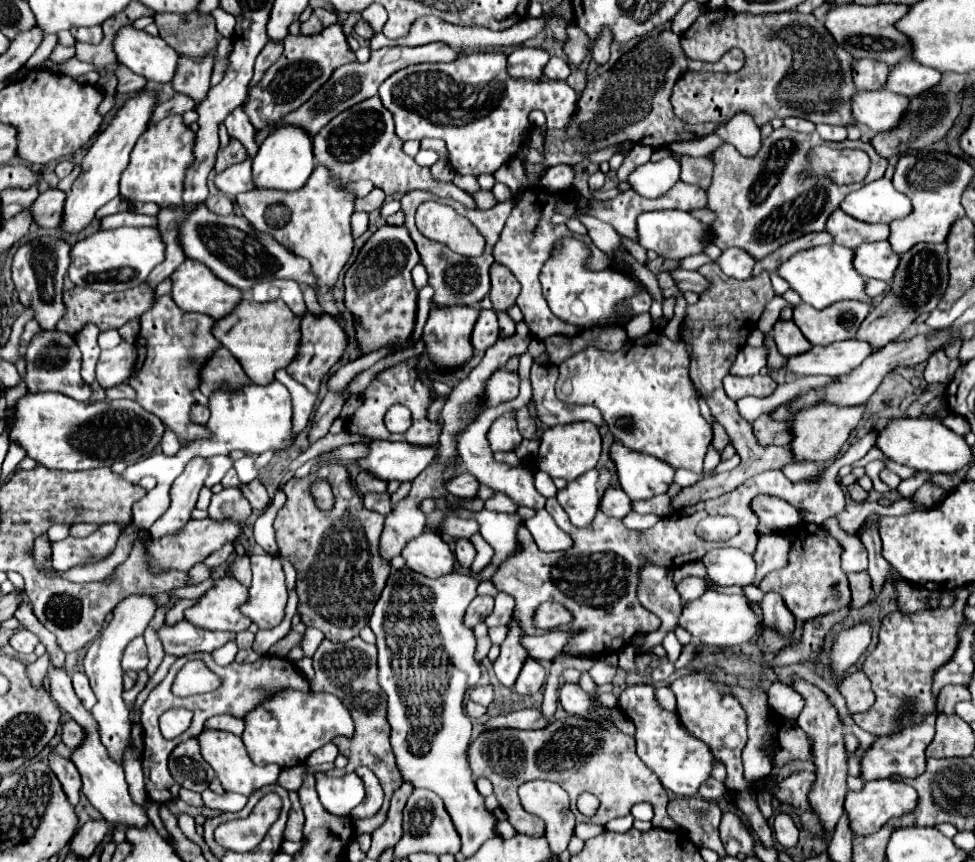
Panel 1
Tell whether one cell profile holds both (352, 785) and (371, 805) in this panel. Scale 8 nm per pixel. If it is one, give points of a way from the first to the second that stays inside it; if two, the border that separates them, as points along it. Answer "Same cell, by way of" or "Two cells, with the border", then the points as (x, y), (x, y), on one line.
Two cells, with the border (351, 816), (352, 810), (365, 798), (365, 786), (357, 771)

